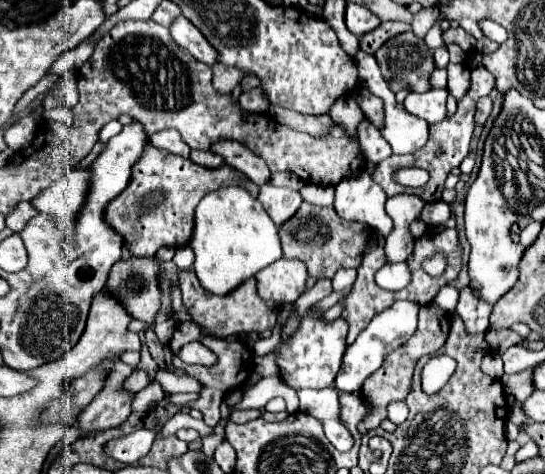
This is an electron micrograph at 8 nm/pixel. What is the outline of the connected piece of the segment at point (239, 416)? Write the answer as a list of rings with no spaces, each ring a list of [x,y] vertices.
[[[251,409],[251,411],[233,411],[231,421],[235,421],[235,423],[247,423],[247,421],[257,419],[257,417],[261,417],[261,411],[259,411],[259,409]]]

